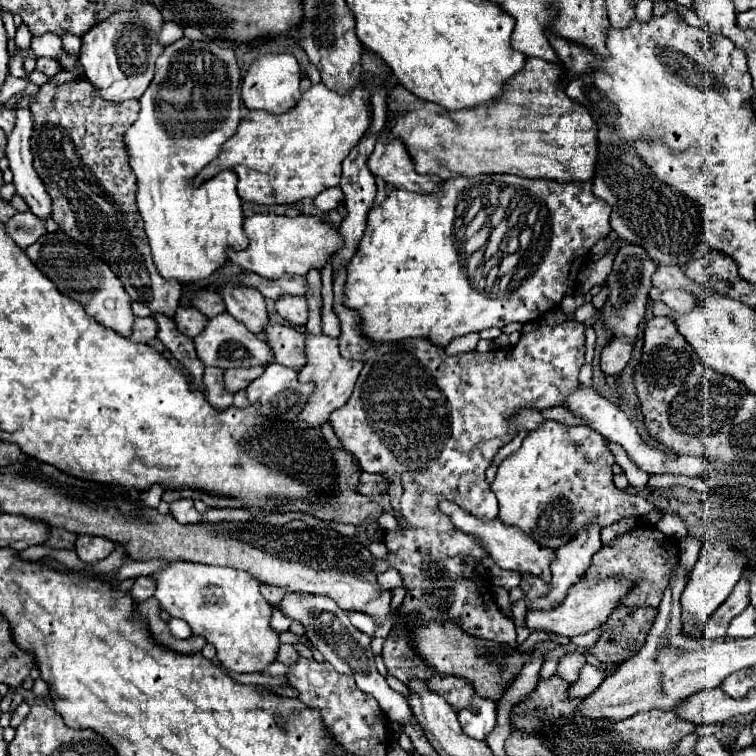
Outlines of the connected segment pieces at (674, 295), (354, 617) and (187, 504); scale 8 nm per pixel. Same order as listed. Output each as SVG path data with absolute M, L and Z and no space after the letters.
M667 289L663 291L661 299L671 307L671 309L691 309L691 305L695 305L695 295L689 293L689 291L683 291L683 289Z
M351 611L351 613L349 613L349 619L351 619L351 623L353 623L359 631L363 631L363 633L369 635L369 637L375 637L375 623L371 621L371 617L367 617L365 613L355 613L355 611Z
M179 499L171 503L171 515L183 523L183 525L197 525L197 523L207 523L205 517L193 507L191 499Z

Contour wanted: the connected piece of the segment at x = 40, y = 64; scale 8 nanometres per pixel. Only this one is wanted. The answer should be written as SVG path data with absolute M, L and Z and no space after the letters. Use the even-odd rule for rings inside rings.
M39 57L37 59L37 71L45 73L45 75L55 75L57 71L61 69L61 65L55 61L55 59L49 59L49 57Z

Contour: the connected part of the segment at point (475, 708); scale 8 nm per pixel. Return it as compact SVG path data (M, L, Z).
M477 693L471 697L469 709L461 709L457 715L461 729L477 741L487 741L487 735L495 729L497 723L495 703L479 697Z

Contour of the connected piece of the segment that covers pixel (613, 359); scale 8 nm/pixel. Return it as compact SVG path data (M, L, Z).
M611 341L601 353L601 369L605 375L621 373L631 357L631 345L627 341Z

